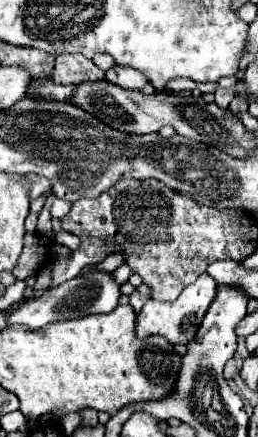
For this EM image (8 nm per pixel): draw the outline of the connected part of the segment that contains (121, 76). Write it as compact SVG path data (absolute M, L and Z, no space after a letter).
M113 65L111 69L107 69L105 79L109 83L115 83L125 89L143 89L147 83L145 75L141 75L139 71L131 69L131 67L123 67L123 65Z

